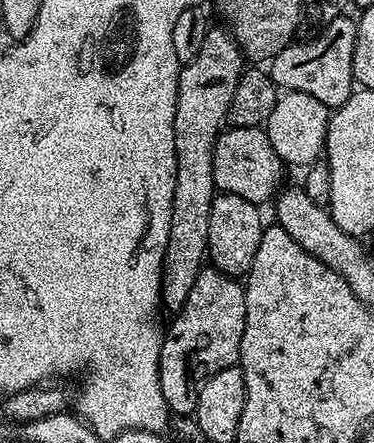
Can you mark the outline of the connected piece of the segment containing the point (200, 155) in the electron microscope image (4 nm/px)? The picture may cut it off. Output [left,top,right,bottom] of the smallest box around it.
[161,27,245,314]

